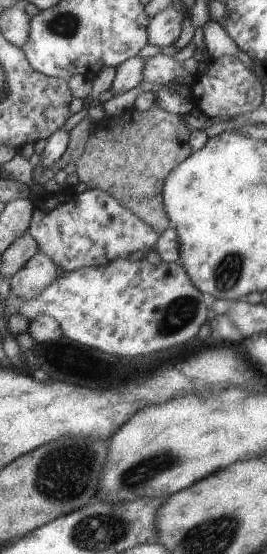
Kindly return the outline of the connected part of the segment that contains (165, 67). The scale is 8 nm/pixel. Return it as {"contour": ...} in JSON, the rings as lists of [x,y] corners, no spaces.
{"contour":[[[157,53],[153,57],[147,58],[142,70],[142,80],[145,82],[155,82],[155,84],[167,85],[173,78],[185,78],[186,84],[191,87],[195,74],[190,74],[183,68],[182,62],[177,62],[173,57],[163,53]]]}

